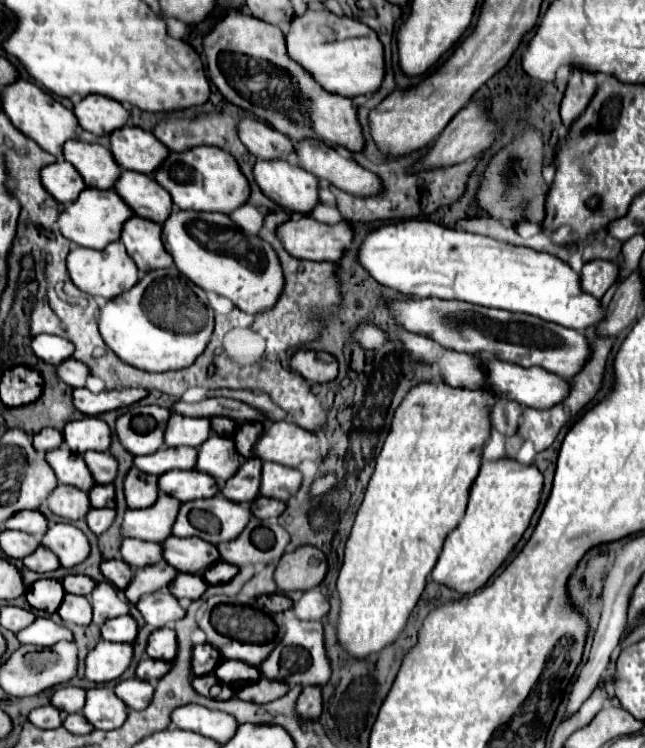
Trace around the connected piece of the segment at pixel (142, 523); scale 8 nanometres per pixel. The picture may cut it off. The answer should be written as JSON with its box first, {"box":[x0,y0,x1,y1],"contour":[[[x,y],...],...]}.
{"box":[122,494,180,542],"contour":[[[164,494],[156,500],[156,504],[140,510],[128,510],[122,522],[122,536],[150,540],[150,542],[164,542],[172,536],[172,526],[176,522],[180,510],[180,502]]]}

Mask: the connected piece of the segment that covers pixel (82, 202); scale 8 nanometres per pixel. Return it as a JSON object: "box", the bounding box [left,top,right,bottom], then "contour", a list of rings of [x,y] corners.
{"box":[58,188,132,250],"contour":[[[86,188],[76,202],[64,208],[64,212],[58,216],[58,226],[60,232],[76,242],[78,246],[94,248],[94,250],[104,250],[108,244],[120,240],[124,222],[132,218],[132,208],[114,192],[114,190],[98,190],[98,188]]]}

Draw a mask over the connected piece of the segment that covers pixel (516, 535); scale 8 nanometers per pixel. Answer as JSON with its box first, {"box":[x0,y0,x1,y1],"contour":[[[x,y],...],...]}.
{"box":[430,456,544,594],"contour":[[[506,456],[484,462],[480,468],[480,476],[472,486],[466,516],[446,536],[430,578],[462,594],[480,590],[524,536],[540,504],[542,488],[544,476],[532,464],[520,464]]]}

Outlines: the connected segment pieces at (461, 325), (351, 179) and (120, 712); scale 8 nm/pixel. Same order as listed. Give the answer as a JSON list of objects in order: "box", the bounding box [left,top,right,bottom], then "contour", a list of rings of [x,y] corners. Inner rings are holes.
[{"box":[390,298,592,378],"contour":[[[440,298],[392,302],[390,308],[394,320],[404,328],[408,328],[408,332],[428,336],[438,344],[442,344],[444,348],[456,352],[466,352],[466,354],[488,352],[492,356],[498,356],[500,360],[520,364],[524,368],[540,366],[564,378],[574,378],[592,358],[592,346],[582,332],[546,320],[538,320],[536,316],[530,314],[516,314],[516,312],[468,304],[462,300],[440,300]]]},{"box":[296,140,382,196],"contour":[[[304,140],[304,144],[296,146],[296,156],[300,166],[310,174],[328,180],[332,186],[348,194],[374,196],[376,192],[382,192],[382,180],[378,176],[362,168],[354,158],[346,158],[342,152],[324,144]]]},{"box":[82,688,128,730],"contour":[[[112,688],[88,690],[82,714],[94,728],[114,730],[120,728],[128,716],[128,706],[112,692]]]}]

